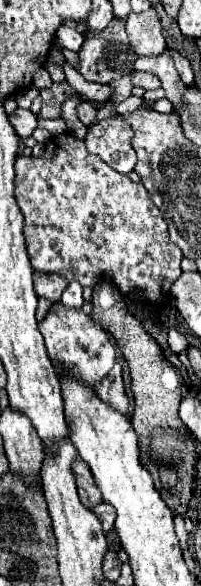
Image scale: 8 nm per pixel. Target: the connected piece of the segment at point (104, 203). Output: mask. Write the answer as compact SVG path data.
M73 134L53 136L45 144L43 156L17 158L17 200L25 214L25 242L29 260L35 272L53 272L65 276L69 282L77 280L81 286L93 288L97 278L111 278L123 294L141 288L151 306L167 300L171 284L181 276L183 254L177 244L169 242L167 224L161 210L151 202L145 186L131 182L129 176L113 172L101 158L85 150L83 140Z

